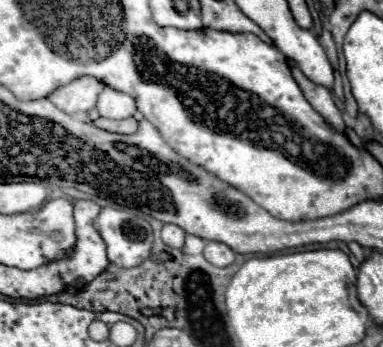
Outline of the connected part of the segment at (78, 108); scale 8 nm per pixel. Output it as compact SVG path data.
M78 77L72 83L58 87L48 95L48 99L64 113L82 113L90 111L96 105L100 89L104 89L102 81L94 77Z

